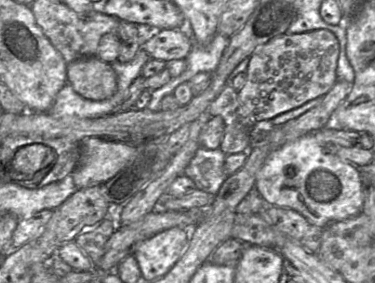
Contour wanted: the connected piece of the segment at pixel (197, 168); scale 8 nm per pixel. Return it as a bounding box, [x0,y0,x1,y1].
[183,147,228,196]

